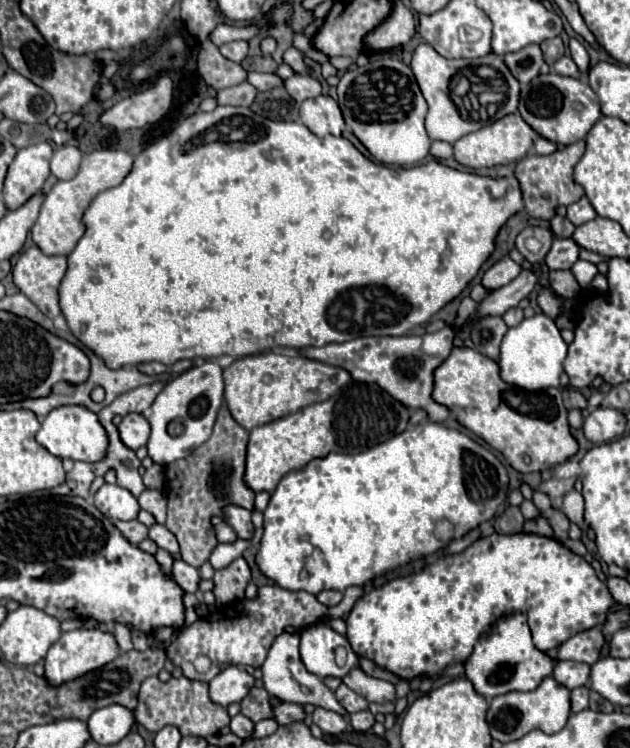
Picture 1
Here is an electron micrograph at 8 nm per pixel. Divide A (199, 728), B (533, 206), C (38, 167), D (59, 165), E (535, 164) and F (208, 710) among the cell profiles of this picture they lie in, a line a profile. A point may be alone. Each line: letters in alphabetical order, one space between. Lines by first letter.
A F
B E
C
D

